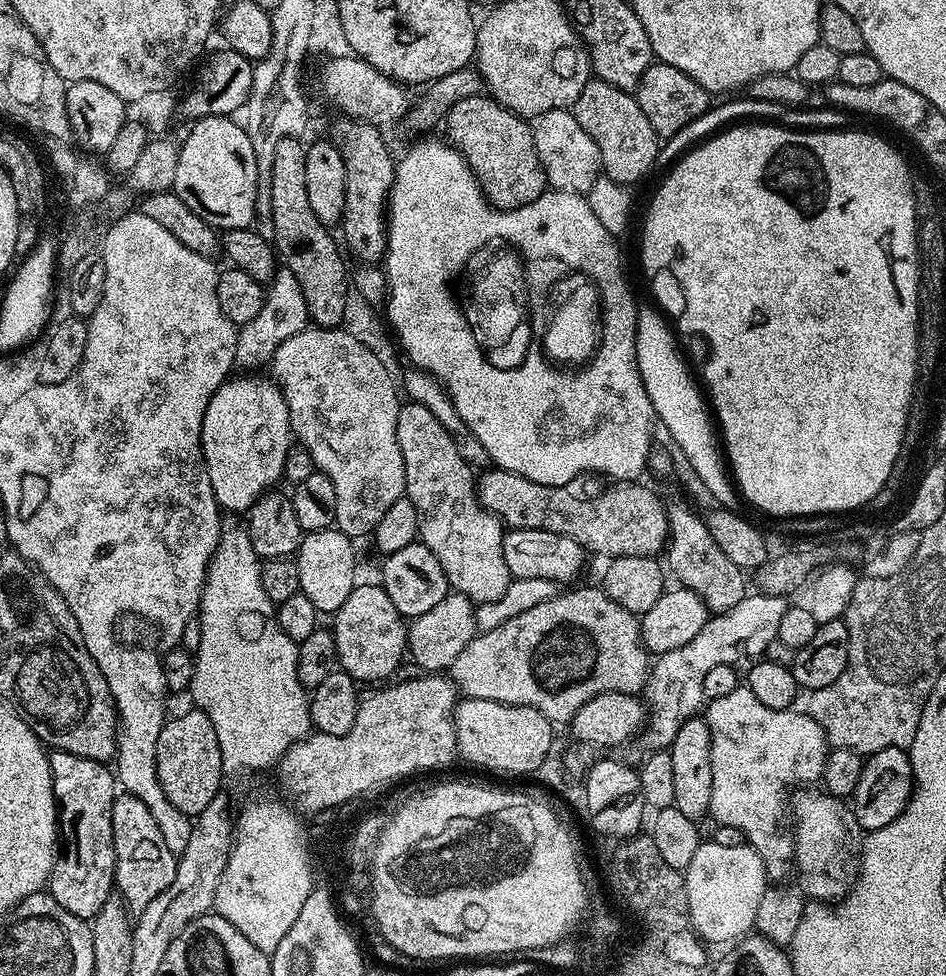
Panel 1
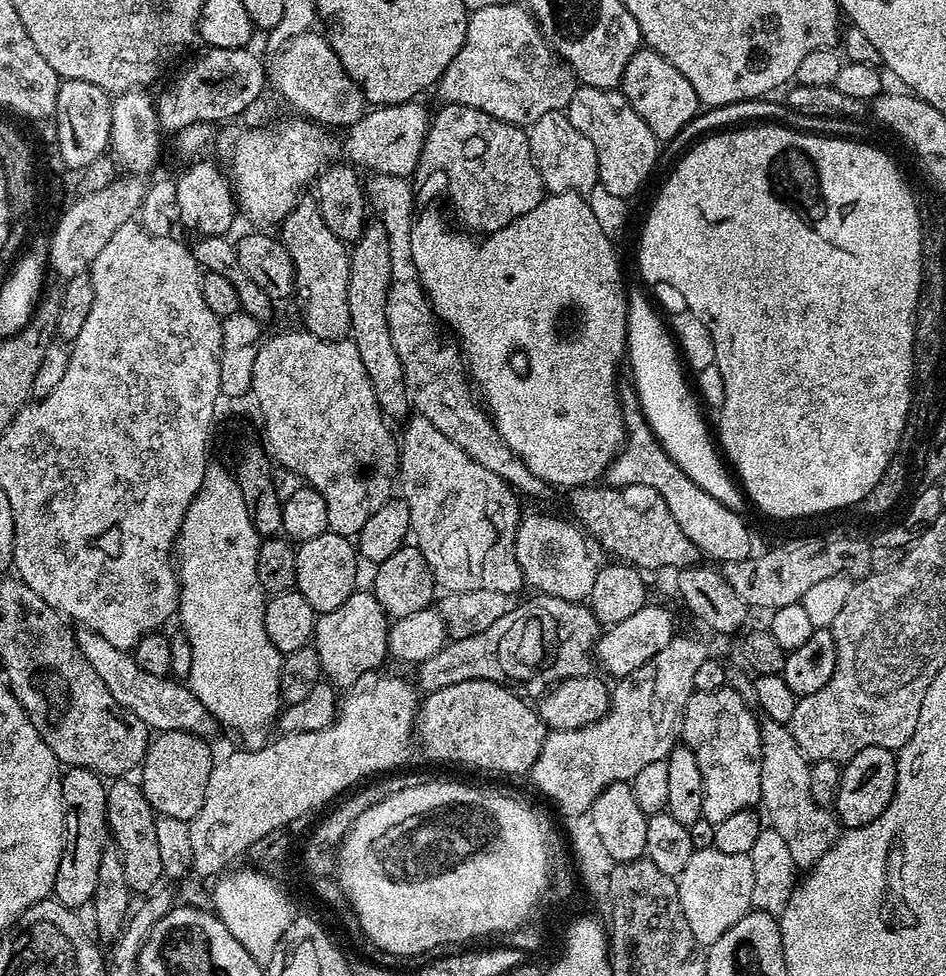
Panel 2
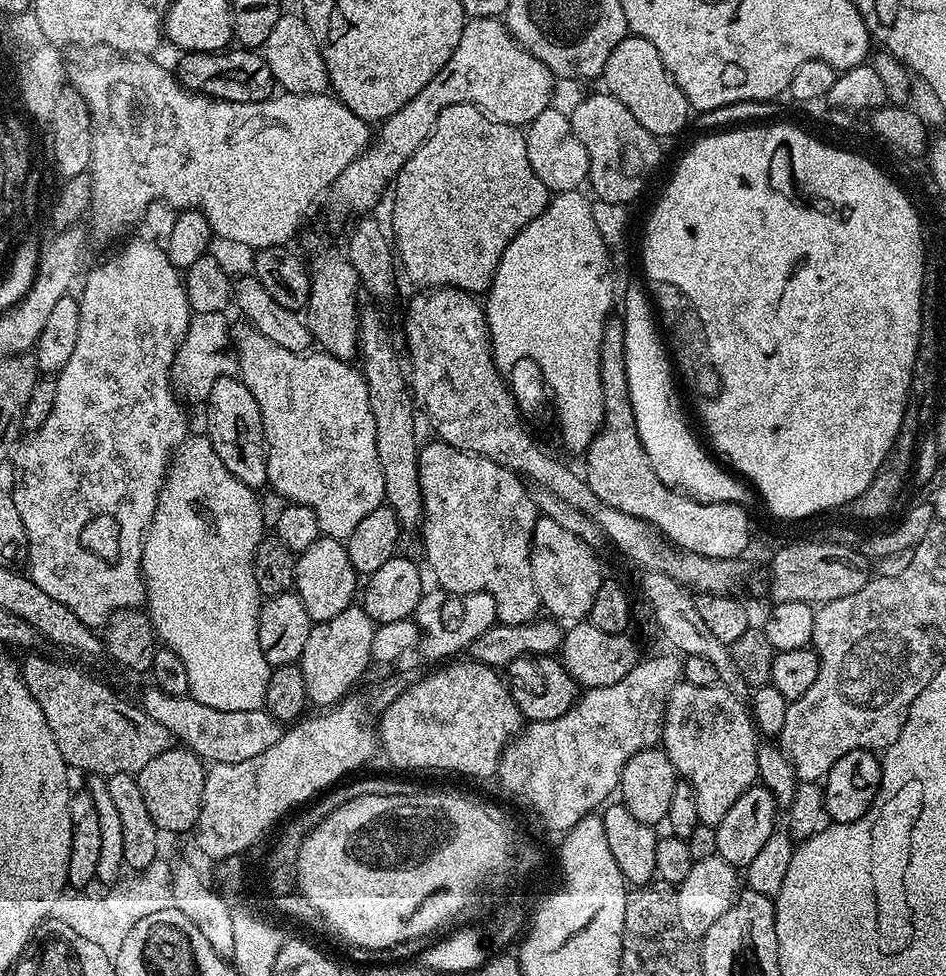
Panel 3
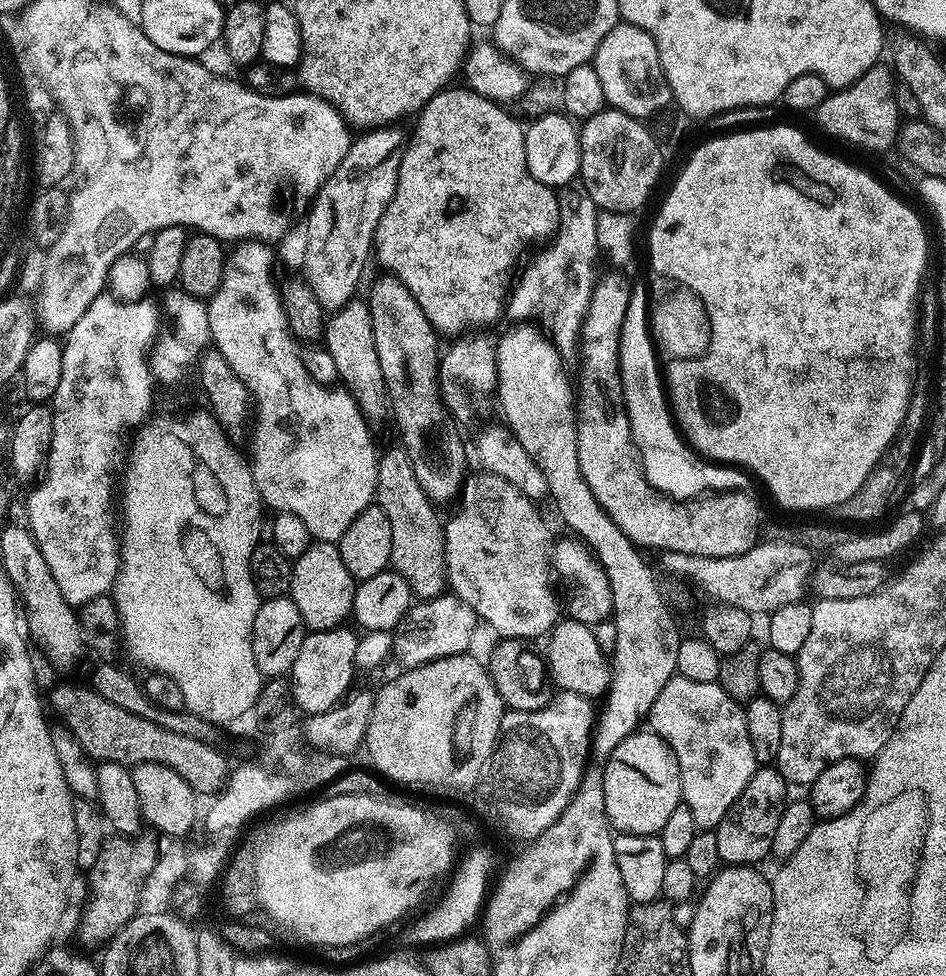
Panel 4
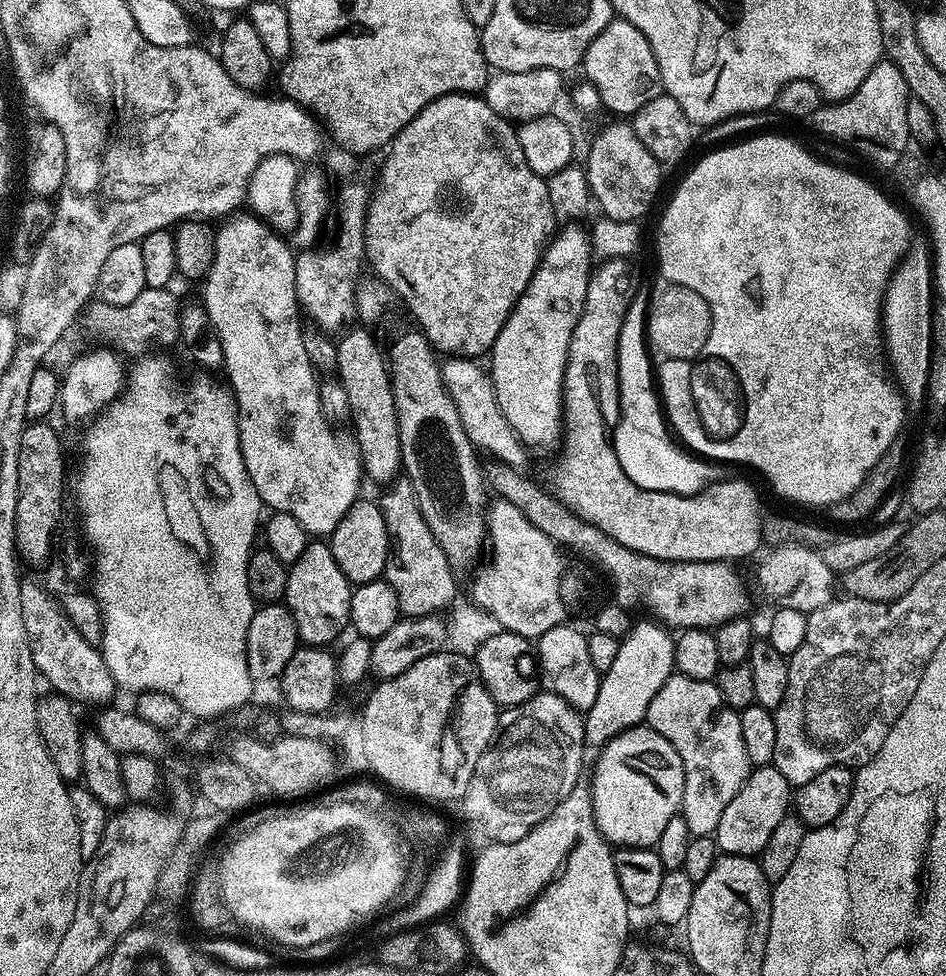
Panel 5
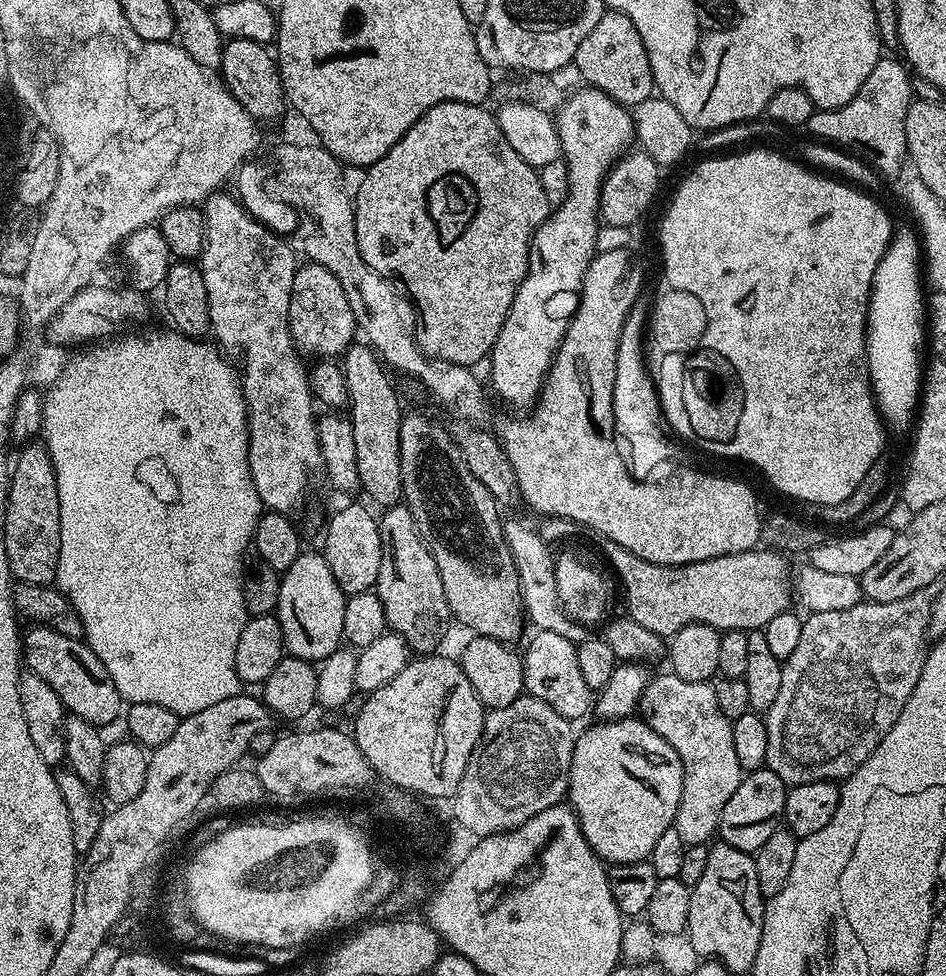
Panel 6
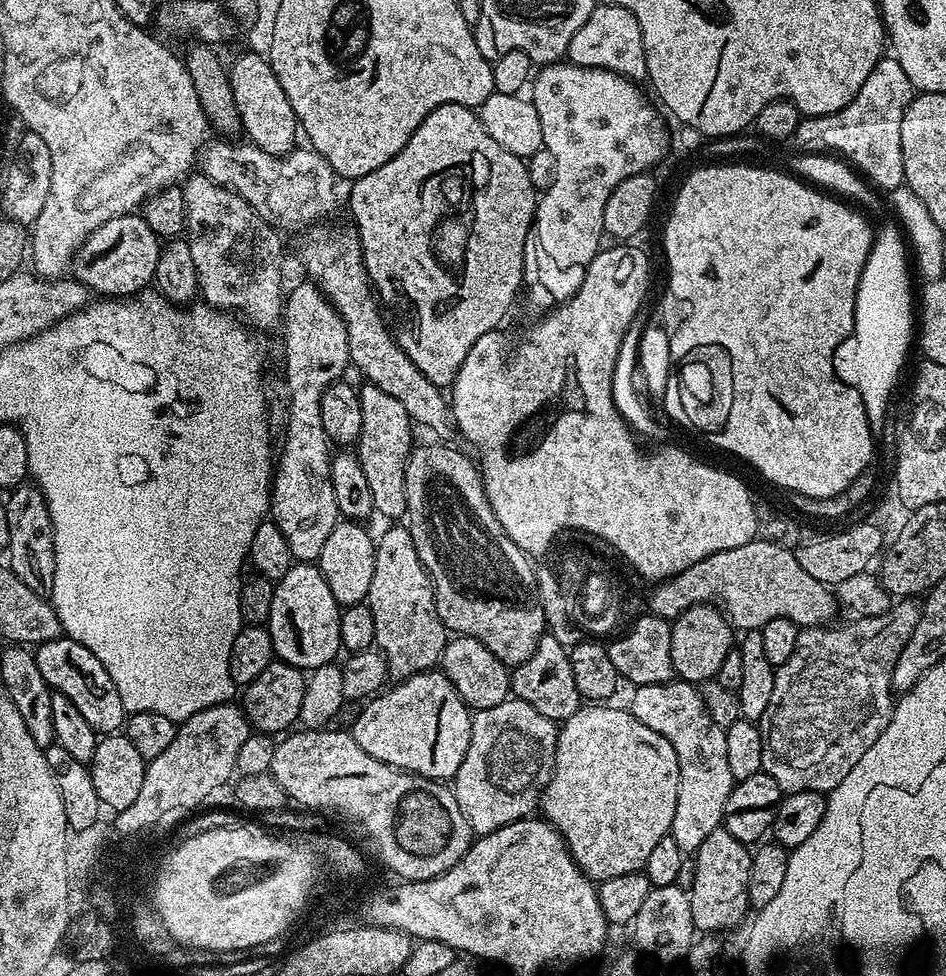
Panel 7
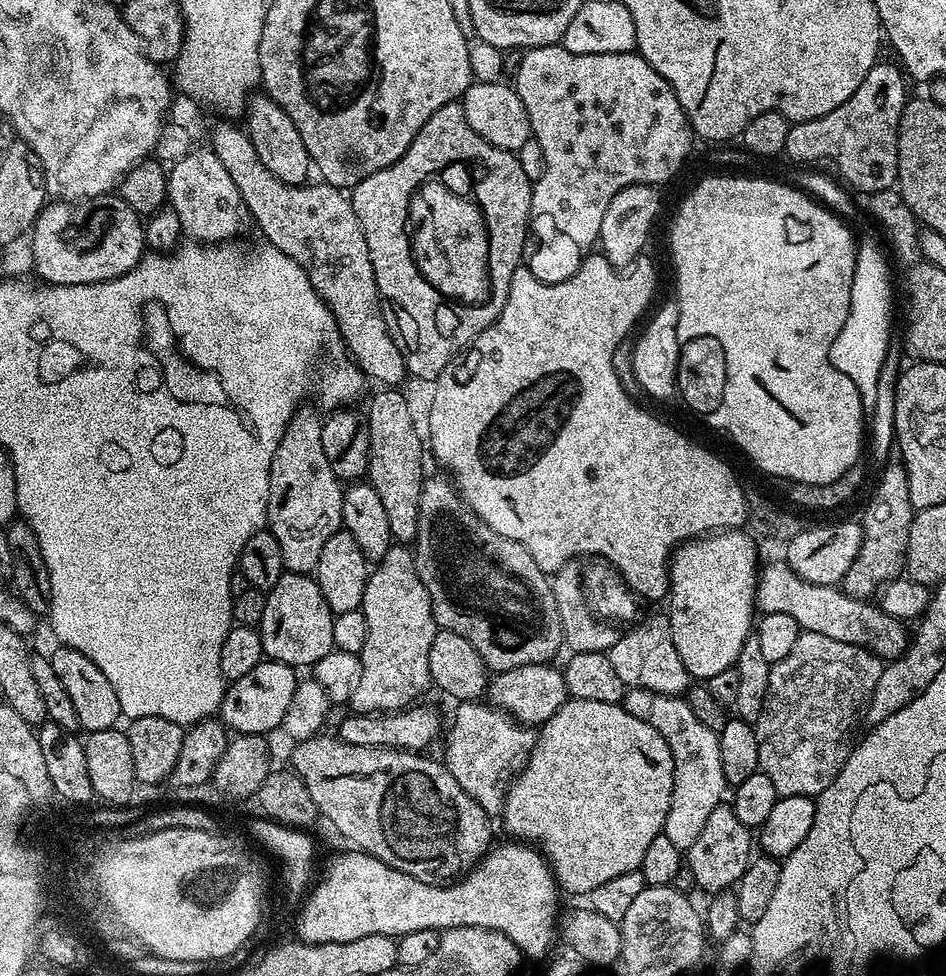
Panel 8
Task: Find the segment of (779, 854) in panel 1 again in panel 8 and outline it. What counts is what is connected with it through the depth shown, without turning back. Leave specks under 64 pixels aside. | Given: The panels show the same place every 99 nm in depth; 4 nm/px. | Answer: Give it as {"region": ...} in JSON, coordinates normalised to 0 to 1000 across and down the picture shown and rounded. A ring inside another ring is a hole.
{"region":[[[664,705],[658,720],[663,730],[670,732],[670,736],[687,740],[687,744],[704,756],[704,764],[708,764],[708,773],[712,777],[712,814],[700,855],[708,859],[712,867],[726,871],[738,863],[738,855],[742,855],[746,838],[751,838],[751,833],[766,819],[760,753],[737,737],[723,715],[696,711],[682,705]]]}

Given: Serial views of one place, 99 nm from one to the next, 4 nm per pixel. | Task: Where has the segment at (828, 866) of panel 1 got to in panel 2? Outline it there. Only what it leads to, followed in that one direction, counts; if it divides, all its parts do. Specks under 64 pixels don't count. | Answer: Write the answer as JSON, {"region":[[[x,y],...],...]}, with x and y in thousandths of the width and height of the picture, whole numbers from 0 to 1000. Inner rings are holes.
{"region":[[[812,735],[803,738],[802,744],[803,763],[805,764],[805,788],[802,794],[803,826],[808,828],[809,839],[816,847],[823,852],[827,860],[832,864],[834,872],[839,880],[842,890],[853,891],[863,885],[865,879],[869,877],[889,856],[887,840],[883,833],[868,824],[860,822],[856,814],[856,787],[857,782],[850,772],[842,764],[841,758],[837,754],[836,747],[832,743],[818,740]]]}

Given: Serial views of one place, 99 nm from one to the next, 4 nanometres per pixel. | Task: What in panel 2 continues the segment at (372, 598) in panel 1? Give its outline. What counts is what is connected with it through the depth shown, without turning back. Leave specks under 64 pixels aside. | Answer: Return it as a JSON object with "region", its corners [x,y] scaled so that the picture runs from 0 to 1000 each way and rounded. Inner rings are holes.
{"region":[[[377,605],[357,621],[357,625],[341,628],[334,636],[332,663],[336,670],[339,690],[356,706],[371,705],[383,691],[396,689],[410,671],[410,641],[412,633],[400,621],[400,613],[392,605]]]}

